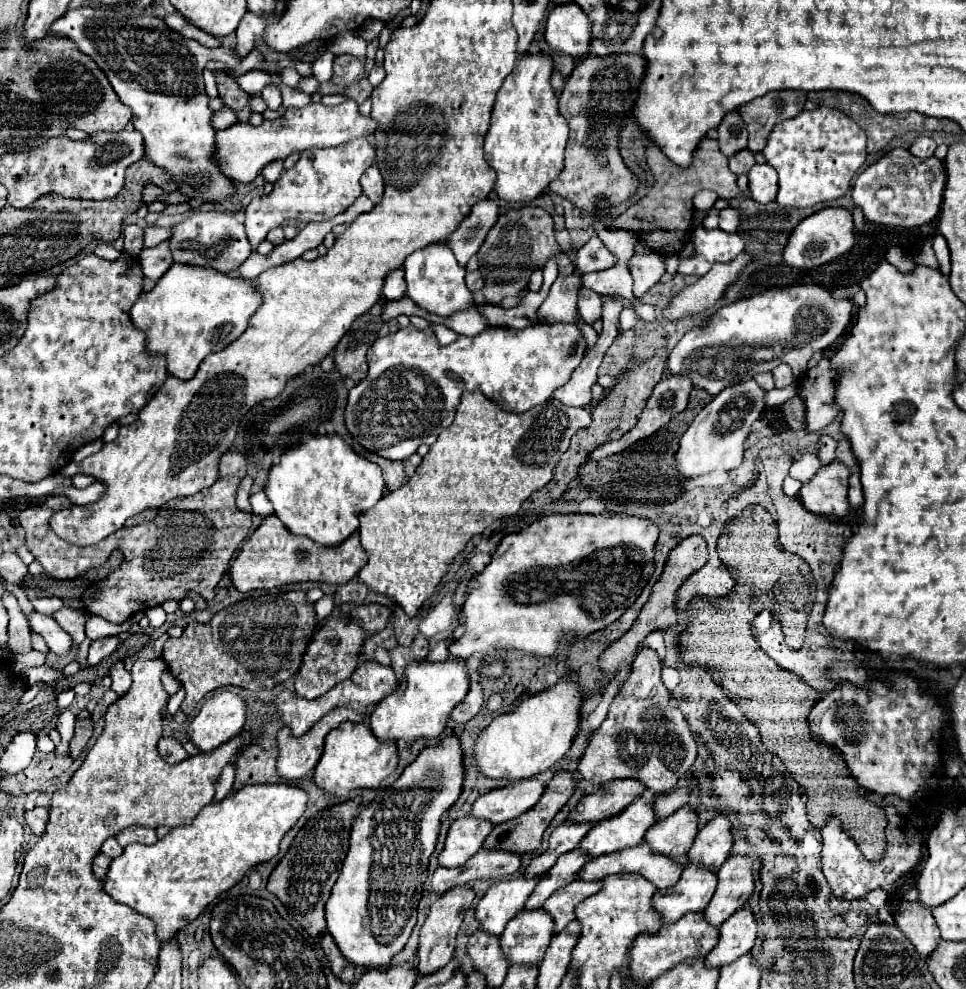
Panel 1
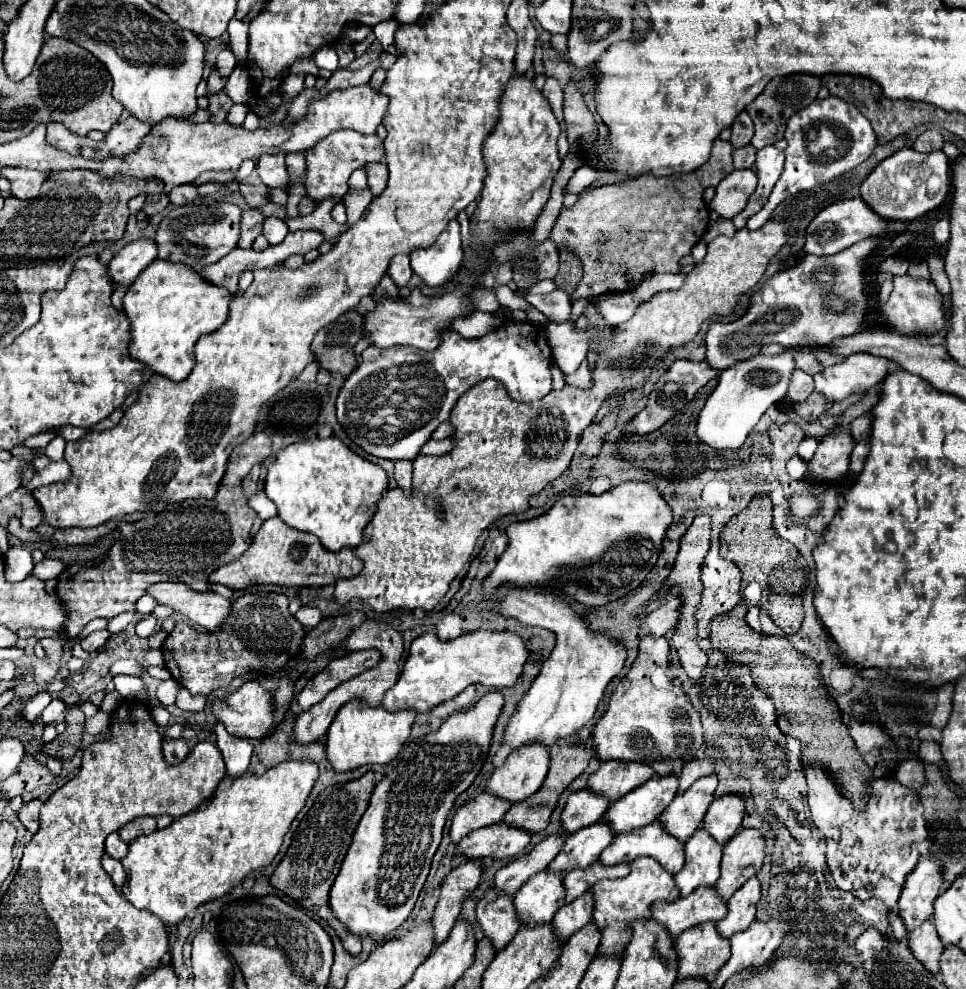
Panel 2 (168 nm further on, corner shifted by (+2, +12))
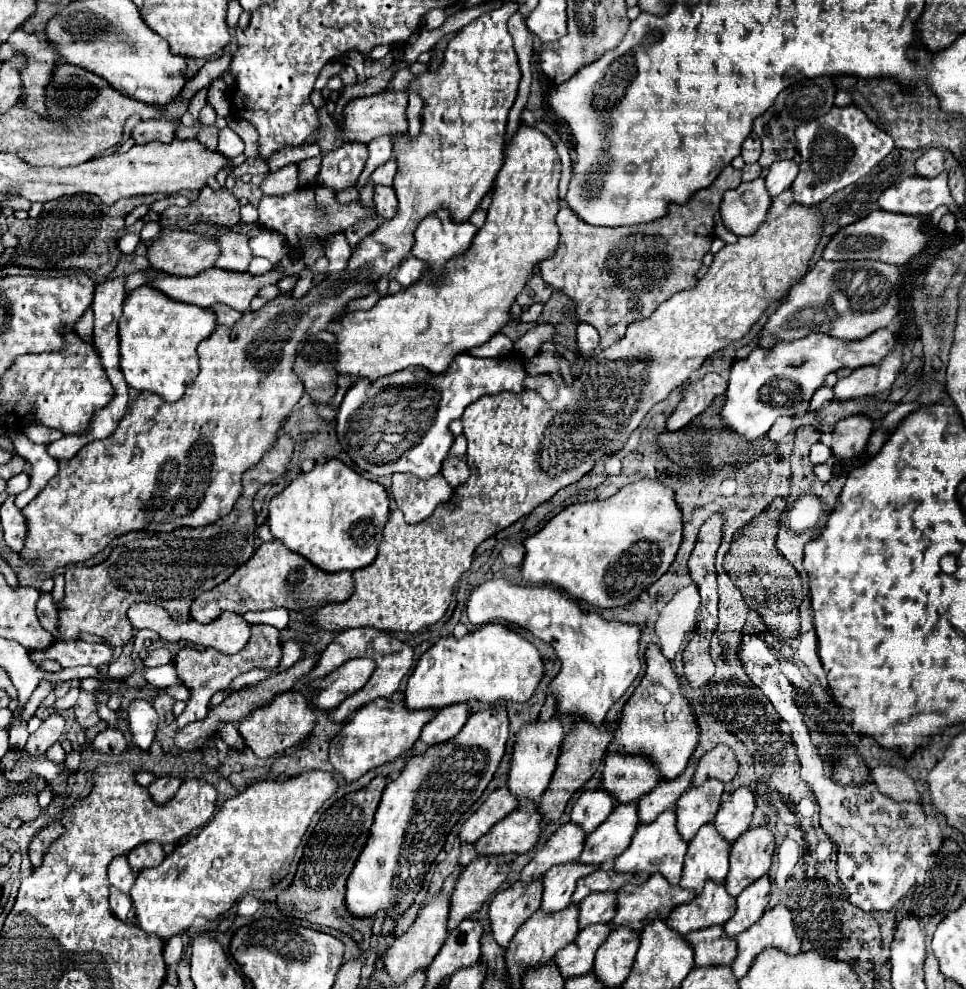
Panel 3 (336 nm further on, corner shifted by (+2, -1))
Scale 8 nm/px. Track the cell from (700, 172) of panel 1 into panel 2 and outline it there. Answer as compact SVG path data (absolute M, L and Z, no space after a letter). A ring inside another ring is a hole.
M716 139L712 147L710 161L692 173L676 173L670 177L654 177L644 175L636 179L628 179L614 185L602 185L592 191L586 191L578 197L578 201L566 209L562 207L558 221L550 233L550 239L558 249L566 247L572 251L584 267L584 279L580 287L570 295L572 300L585 297L596 297L604 293L630 293L644 279L650 279L658 273L680 273L680 259L692 251L692 247L702 239L710 225L710 209L702 199L702 193L708 187L716 187L728 173L734 171L732 165L732 145L728 141Z

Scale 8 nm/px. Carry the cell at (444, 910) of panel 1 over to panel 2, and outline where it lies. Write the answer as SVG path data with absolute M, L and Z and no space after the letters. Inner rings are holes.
M468 859L462 861L456 869L452 869L452 873L444 879L440 899L432 915L436 945L440 945L450 935L454 921L458 921L462 903L478 887L480 875L482 875L482 863L478 859Z

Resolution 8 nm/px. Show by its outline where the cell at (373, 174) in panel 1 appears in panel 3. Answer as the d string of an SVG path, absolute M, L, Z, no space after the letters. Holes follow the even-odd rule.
M374 186L374 204L376 204L376 212L382 218L392 218L396 214L398 202L396 202L396 194L394 188L390 186Z

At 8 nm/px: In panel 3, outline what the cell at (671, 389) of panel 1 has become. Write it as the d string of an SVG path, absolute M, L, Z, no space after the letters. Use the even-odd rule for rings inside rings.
M706 374L702 380L686 384L682 392L682 400L674 408L674 412L666 420L666 432L676 432L686 426L694 416L702 414L714 396L722 396L726 392L726 378L720 374Z

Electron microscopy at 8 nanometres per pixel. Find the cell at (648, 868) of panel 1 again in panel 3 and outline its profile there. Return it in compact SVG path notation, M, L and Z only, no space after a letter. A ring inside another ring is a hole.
M674 810L662 814L662 818L658 818L658 822L652 822L650 826L638 826L630 846L624 850L624 854L620 854L614 862L614 870L622 872L622 874L636 874L636 872L648 872L648 874L662 874L670 884L678 884L680 882L680 874L682 874L682 864L684 864L684 854L686 854L688 844L682 840L682 836L676 830L676 816Z

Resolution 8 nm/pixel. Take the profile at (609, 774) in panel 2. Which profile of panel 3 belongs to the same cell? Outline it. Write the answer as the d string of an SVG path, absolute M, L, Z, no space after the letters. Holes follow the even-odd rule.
M608 752L604 758L602 788L620 804L638 802L660 782L658 770L646 758L626 758Z

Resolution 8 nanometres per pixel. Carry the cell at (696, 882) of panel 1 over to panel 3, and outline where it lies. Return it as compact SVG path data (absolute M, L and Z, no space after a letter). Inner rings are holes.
M704 824L690 840L680 886L700 894L706 882L722 884L728 874L730 844L716 834L712 824Z

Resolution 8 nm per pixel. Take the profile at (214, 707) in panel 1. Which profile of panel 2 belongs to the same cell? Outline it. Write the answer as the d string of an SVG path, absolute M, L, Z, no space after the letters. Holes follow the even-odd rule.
M246 681L224 701L216 701L212 709L216 719L236 737L260 739L274 729L274 697L258 681Z

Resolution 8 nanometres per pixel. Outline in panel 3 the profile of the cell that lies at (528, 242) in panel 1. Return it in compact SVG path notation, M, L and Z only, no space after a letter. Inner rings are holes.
M536 274L536 276L532 276L530 282L524 286L522 294L518 294L516 302L518 302L520 306L532 306L534 302L546 302L546 300L552 296L552 292L554 292L552 286L548 286L548 284L544 282L544 278L542 278L540 274Z

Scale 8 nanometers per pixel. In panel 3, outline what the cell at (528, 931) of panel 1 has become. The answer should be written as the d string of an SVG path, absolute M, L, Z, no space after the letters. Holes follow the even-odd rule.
M570 862L566 866L556 866L554 870L548 870L542 876L544 890L542 890L540 910L546 914L554 914L568 908L578 878L592 874L596 868L598 866L582 866L578 862Z

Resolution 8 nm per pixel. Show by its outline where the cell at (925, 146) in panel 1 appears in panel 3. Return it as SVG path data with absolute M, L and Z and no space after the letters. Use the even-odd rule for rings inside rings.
M930 148L926 150L918 160L916 160L916 174L924 176L924 178L932 178L936 174L940 174L945 170L944 154L938 148Z

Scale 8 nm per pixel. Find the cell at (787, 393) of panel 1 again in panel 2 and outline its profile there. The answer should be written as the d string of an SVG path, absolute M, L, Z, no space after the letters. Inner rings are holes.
M796 369L794 375L792 375L792 381L790 381L790 391L788 391L788 397L792 401L806 401L814 391L814 379L812 375Z

